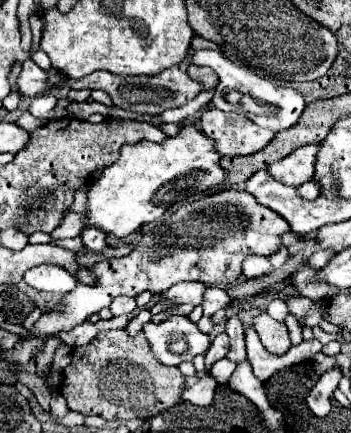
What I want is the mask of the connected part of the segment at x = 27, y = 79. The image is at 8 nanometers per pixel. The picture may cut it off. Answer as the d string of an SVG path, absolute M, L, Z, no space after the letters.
M27 58L23 62L23 70L17 78L17 84L19 84L19 90L23 96L39 96L39 94L45 94L49 90L47 86L47 72L41 70L31 58Z

